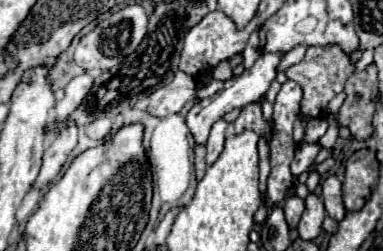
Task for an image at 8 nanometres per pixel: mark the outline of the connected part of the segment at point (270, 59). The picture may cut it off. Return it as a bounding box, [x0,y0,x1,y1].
[186,54,282,146]

